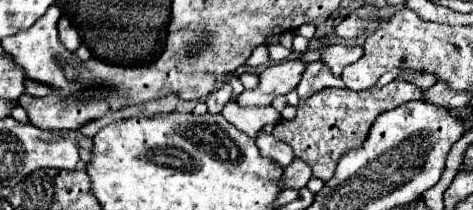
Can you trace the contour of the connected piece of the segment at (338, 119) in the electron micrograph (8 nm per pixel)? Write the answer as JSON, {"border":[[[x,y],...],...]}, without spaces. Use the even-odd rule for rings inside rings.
{"border":[[[394,79],[386,87],[370,87],[362,93],[336,87],[322,89],[312,97],[300,101],[296,117],[292,121],[280,121],[274,127],[272,135],[288,143],[294,149],[294,155],[312,167],[314,177],[328,181],[336,171],[340,155],[348,149],[358,149],[366,141],[368,131],[380,113],[400,107],[402,103],[414,101],[420,97],[420,93],[422,89],[418,89],[416,85],[398,79]]]}

